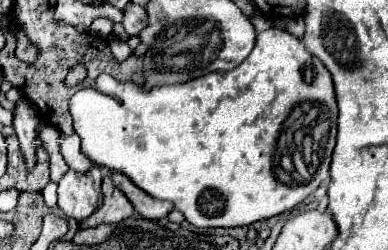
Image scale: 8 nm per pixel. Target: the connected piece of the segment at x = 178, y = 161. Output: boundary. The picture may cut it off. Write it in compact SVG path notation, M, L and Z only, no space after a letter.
M268 28L258 34L254 52L250 52L250 56L230 72L210 72L184 84L152 88L152 92L144 92L132 82L118 82L110 74L100 74L96 88L82 88L70 98L70 114L74 118L74 130L82 140L82 152L92 162L128 174L134 184L144 188L150 196L174 202L174 206L194 226L234 228L292 210L296 204L304 202L320 182L329 179L337 137L335 118L330 124L322 162L308 184L280 184L273 172L272 158L280 128L292 108L304 100L320 102L332 112L332 116L338 114L334 84L326 66L306 52L300 38L286 30Z

